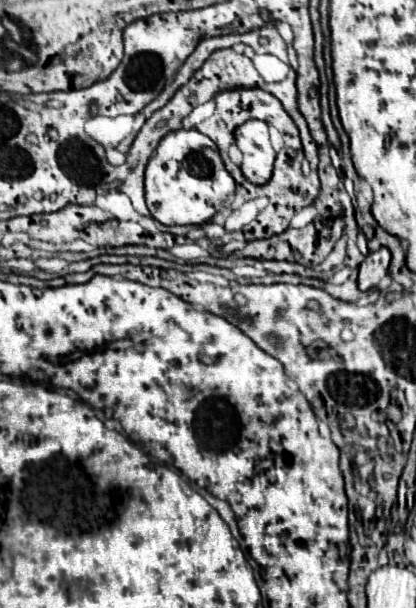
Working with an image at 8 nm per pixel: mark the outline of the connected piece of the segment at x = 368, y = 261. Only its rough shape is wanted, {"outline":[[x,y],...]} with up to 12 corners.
{"outline":[[386,247],[368,253],[360,265],[360,291],[384,283],[390,265]]}

